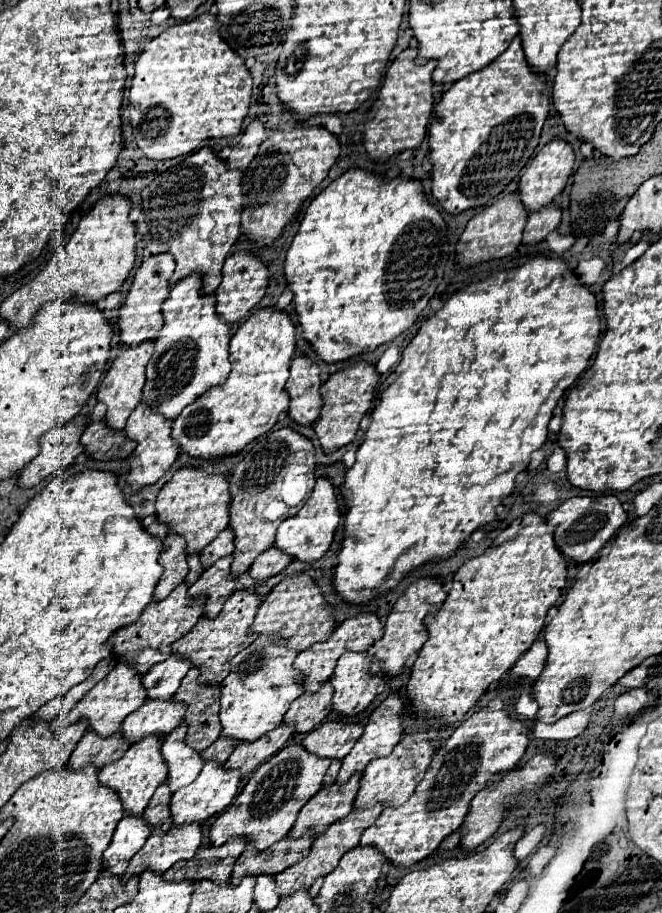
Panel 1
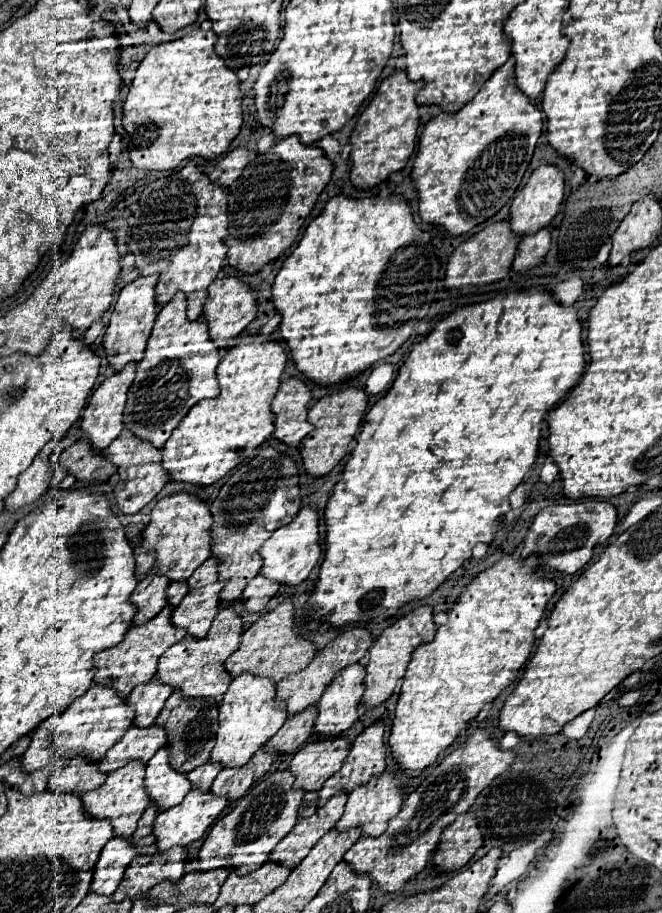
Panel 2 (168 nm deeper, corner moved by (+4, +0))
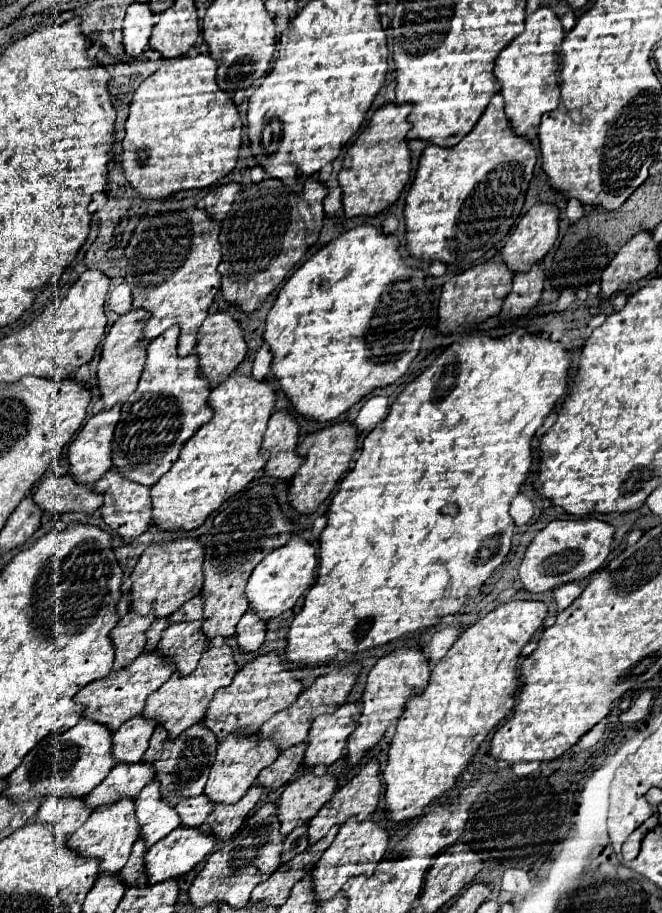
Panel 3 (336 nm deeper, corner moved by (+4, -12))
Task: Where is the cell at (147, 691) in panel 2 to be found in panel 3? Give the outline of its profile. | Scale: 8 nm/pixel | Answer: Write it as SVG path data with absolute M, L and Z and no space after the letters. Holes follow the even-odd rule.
M136 716L132 722L120 726L120 730L112 738L112 756L116 762L134 764L140 762L144 752L148 750L148 740L154 732L156 722L144 722L144 718Z

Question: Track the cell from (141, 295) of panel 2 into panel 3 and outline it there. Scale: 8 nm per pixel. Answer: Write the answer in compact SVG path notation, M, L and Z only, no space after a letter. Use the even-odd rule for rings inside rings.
M130 310L128 314L120 316L118 322L108 330L102 342L102 356L98 362L98 390L100 398L104 400L104 410L110 410L114 404L124 404L128 396L136 390L144 362L146 362L146 342L140 340L144 324L148 320L148 310Z

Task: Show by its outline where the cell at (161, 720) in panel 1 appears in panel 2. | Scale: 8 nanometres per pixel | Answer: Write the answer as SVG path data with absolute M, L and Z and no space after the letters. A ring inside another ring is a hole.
M132 724L124 732L124 736L106 752L104 760L100 762L100 770L112 772L134 758L148 762L156 754L156 750L166 744L168 744L166 730L162 726L152 724L152 726L140 728L140 726Z

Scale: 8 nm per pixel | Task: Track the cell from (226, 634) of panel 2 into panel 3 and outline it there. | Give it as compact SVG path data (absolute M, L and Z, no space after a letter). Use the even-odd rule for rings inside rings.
M210 646L200 662L198 662L198 668L190 674L190 676L184 676L180 678L176 672L172 674L172 678L168 682L164 682L164 686L160 686L160 690L156 690L154 694L148 696L148 702L142 710L142 716L148 718L148 720L154 720L158 722L160 726L166 728L168 732L168 738L176 738L180 736L184 730L188 730L190 726L198 724L204 714L206 714L206 708L210 704L210 700L214 698L214 692L218 688L224 688L232 682L234 674L236 674L238 666L234 662L234 654L228 646Z

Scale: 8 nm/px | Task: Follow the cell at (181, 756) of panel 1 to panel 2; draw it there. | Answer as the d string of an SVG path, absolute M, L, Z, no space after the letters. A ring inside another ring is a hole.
M162 746L152 760L146 764L146 788L152 802L166 810L168 806L176 806L184 800L184 796L192 790L192 784L184 772L178 772L170 764L170 746Z

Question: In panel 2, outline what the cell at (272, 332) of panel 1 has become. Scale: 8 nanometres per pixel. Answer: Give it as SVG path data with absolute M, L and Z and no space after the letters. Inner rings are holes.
M242 334L242 344L226 350L224 358L218 364L216 376L220 382L220 394L212 400L200 400L188 410L184 420L174 428L172 436L164 444L162 466L170 472L172 480L184 480L198 486L210 486L222 476L226 476L234 466L238 466L244 458L252 454L256 446L260 446L274 432L274 412L272 400L278 392L282 372L286 368L286 350L278 340L272 340L266 334Z

